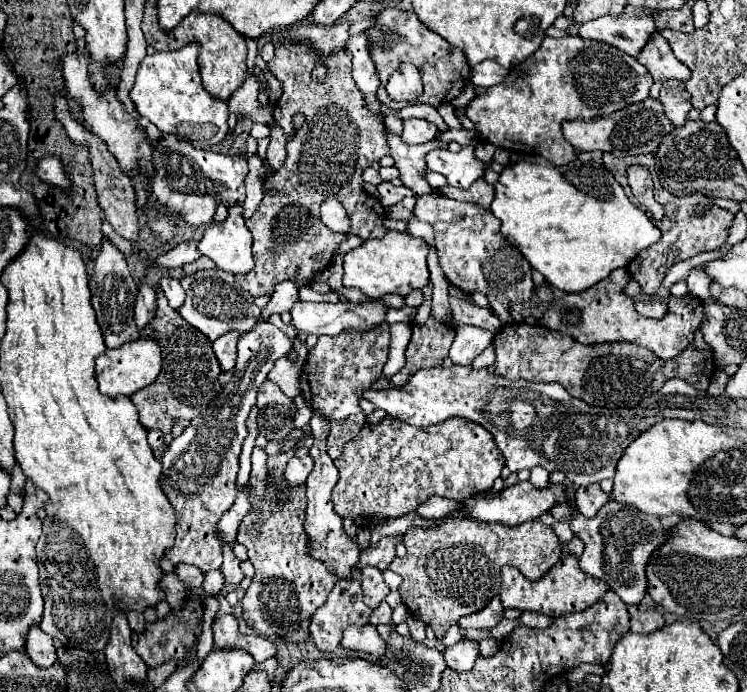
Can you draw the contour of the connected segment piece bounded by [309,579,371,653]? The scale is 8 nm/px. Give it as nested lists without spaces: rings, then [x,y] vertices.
[[[337,581],[325,605],[319,607],[311,619],[311,639],[319,651],[331,653],[339,647],[343,629],[369,623],[369,613],[371,609],[363,603],[359,581]]]

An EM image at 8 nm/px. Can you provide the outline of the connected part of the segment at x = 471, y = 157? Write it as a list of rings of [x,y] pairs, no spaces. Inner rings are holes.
[[[467,145],[467,147],[461,147],[461,151],[457,153],[451,153],[447,149],[431,151],[427,155],[427,167],[431,171],[441,173],[451,187],[469,189],[477,179],[483,177],[487,163],[475,157],[473,145]]]

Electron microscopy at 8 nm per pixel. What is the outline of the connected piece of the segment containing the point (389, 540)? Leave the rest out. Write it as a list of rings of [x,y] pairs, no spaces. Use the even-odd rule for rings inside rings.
[[[389,535],[389,537],[383,537],[379,543],[375,543],[371,549],[363,551],[361,553],[361,559],[357,563],[357,569],[361,565],[373,565],[377,569],[387,569],[389,563],[395,559],[395,547],[397,543],[403,541],[403,535]]]

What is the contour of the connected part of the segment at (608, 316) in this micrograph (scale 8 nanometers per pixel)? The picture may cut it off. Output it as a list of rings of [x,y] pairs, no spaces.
[[[623,267],[615,269],[607,279],[593,285],[591,289],[581,293],[569,293],[551,301],[543,309],[541,323],[553,331],[573,337],[575,341],[583,345],[631,341],[649,349],[659,359],[673,359],[691,343],[693,331],[703,323],[701,303],[691,293],[687,293],[687,297],[681,297],[681,299],[670,295],[667,314],[663,319],[653,321],[653,319],[641,317],[633,307],[633,299],[625,295],[625,285],[629,283],[629,279],[631,275],[627,269]]]

